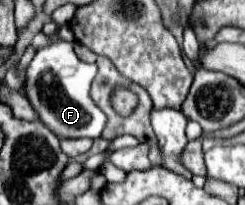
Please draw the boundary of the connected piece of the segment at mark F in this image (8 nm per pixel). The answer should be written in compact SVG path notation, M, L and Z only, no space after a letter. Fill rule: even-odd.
M54 41L36 51L32 63L26 69L26 97L40 115L40 121L58 137L90 137L102 135L106 115L90 99L90 83L96 75L96 65L88 65L78 59L72 43ZM44 73L52 75L50 83L42 83Z

